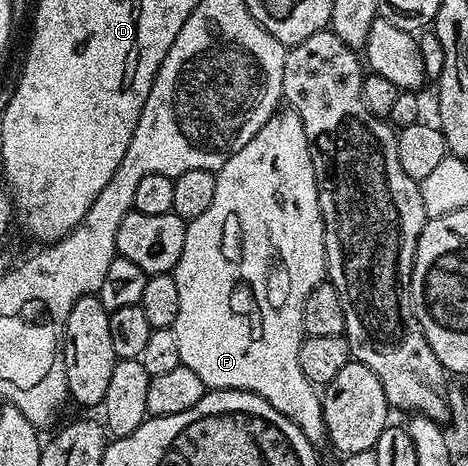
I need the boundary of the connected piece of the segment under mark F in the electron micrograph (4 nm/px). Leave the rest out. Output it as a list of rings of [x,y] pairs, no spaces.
[[[293,111],[282,112],[275,112],[274,116],[268,119],[268,123],[264,123],[264,127],[260,127],[260,131],[256,135],[252,135],[252,139],[248,143],[244,143],[244,147],[240,147],[240,151],[233,153],[228,159],[228,163],[224,163],[222,169],[217,170],[216,195],[212,195],[212,207],[208,207],[208,211],[204,211],[204,215],[200,215],[187,224],[184,251],[172,270],[172,275],[176,279],[176,291],[180,291],[180,311],[176,315],[172,328],[176,335],[176,344],[180,346],[182,364],[188,366],[192,371],[196,371],[196,375],[200,375],[200,379],[207,387],[211,390],[240,389],[240,383],[242,383],[242,389],[244,389],[244,383],[252,383],[249,392],[257,393],[265,404],[271,405],[276,411],[283,413],[289,421],[294,421],[300,427],[300,431],[304,431],[304,435],[309,441],[321,443],[321,441],[327,440],[326,424],[322,418],[322,399],[316,386],[308,380],[304,371],[300,371],[300,347],[304,340],[302,316],[308,295],[317,287],[317,284],[310,283],[308,267],[300,265],[300,261],[294,261],[294,255],[282,255],[280,247],[292,245],[292,243],[288,243],[288,237],[284,233],[272,231],[274,229],[274,205],[282,205],[284,197],[286,197],[286,201],[288,201],[288,197],[298,197],[298,201],[304,201],[304,199],[310,201],[310,181],[316,172],[315,154],[312,152],[312,142],[304,131],[304,123],[300,119],[300,115]]]

